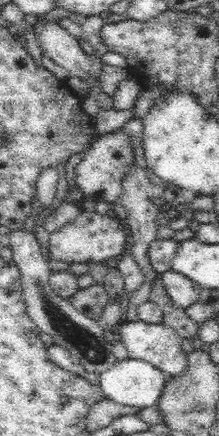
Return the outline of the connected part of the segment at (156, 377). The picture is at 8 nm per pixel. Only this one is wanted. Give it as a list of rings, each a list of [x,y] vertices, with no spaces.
[[[130,357],[98,374],[103,398],[141,409],[156,406],[167,380],[166,374],[150,362]]]

